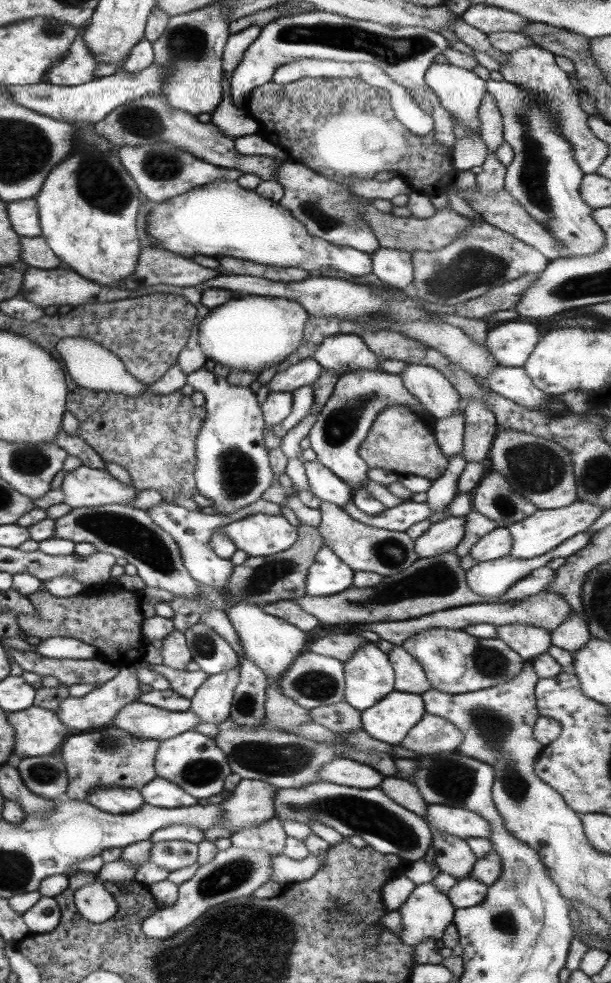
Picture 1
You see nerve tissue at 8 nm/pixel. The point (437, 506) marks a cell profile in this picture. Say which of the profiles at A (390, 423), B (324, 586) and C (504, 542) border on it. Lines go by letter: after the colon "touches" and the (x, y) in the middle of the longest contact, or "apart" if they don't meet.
A: touches (442, 471)
B: apart
C: apart

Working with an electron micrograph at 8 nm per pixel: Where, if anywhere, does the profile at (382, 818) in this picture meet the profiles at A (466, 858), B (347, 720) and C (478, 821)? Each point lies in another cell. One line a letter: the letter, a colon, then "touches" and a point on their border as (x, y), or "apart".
A: touches (430, 837)
B: apart
C: touches (428, 825)

